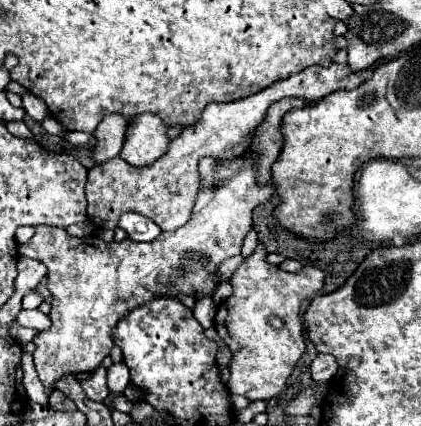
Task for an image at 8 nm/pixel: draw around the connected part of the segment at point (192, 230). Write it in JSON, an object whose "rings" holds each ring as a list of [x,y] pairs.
{"rings":[[[241,155],[233,161],[225,161],[223,165],[217,165],[213,159],[201,159],[199,171],[203,177],[203,187],[193,207],[191,219],[175,231],[163,231],[151,243],[139,243],[133,239],[123,239],[119,243],[117,241],[105,243],[97,235],[71,237],[65,229],[35,227],[33,239],[25,245],[19,245],[19,253],[23,257],[37,259],[47,265],[47,289],[53,295],[51,313],[49,313],[51,327],[33,337],[35,343],[33,359],[39,379],[45,383],[45,387],[51,389],[55,379],[59,379],[65,373],[77,375],[83,371],[95,371],[113,349],[113,341],[109,335],[111,329],[117,325],[119,319],[129,315],[133,309],[153,301],[155,297],[177,299],[179,295],[191,295],[195,299],[203,299],[215,293],[217,283],[213,281],[213,277],[217,275],[219,265],[225,259],[241,253],[243,239],[251,231],[251,211],[255,209],[255,205],[265,203],[273,195],[271,183],[263,187],[255,183],[253,163],[255,157],[249,155]]]}

